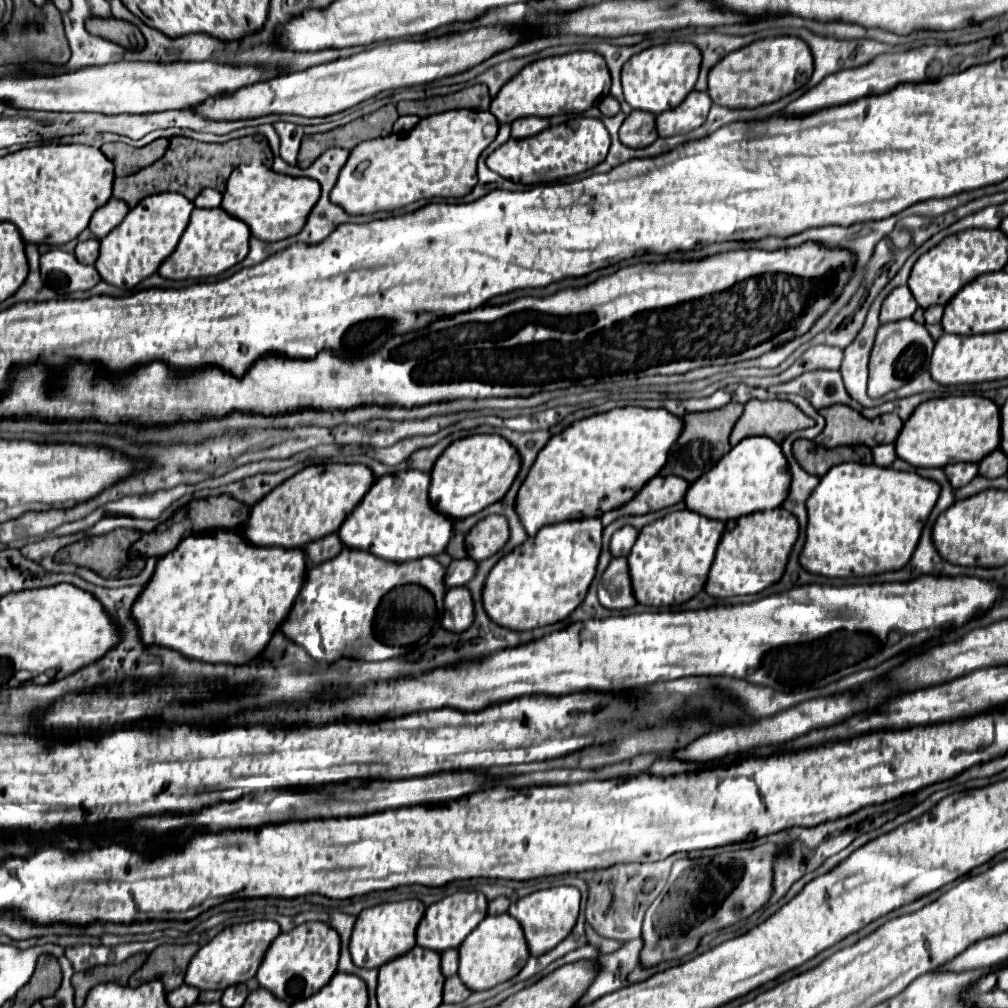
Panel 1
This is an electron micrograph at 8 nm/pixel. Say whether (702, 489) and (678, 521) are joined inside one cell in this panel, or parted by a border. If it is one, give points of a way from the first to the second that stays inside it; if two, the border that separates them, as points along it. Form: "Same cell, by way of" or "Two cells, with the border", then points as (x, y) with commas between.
Two cells, with the border (687, 509), (692, 510), (693, 512), (697, 512), (697, 514), (702, 514), (707, 518), (722, 520), (725, 523)

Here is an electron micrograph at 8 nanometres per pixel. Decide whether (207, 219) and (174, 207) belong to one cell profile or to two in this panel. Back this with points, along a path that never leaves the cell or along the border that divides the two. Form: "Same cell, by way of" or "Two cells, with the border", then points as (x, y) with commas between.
Two cells, with the border (158, 272), (159, 266), (175, 251), (196, 207)

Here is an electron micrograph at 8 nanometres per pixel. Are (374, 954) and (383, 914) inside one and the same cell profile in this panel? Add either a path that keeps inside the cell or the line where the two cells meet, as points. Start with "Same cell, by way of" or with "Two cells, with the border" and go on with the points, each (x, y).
Same cell, by way of (371, 952)

